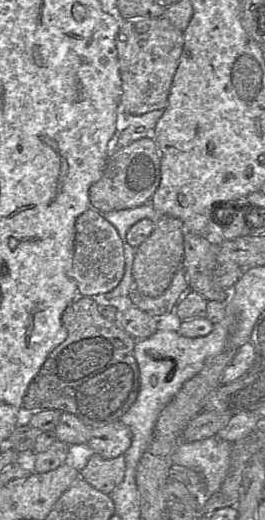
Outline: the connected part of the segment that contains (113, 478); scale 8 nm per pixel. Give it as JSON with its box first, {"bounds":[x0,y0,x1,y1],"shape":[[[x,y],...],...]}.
{"bounds":[80,453,125,495],"shape":[[[93,453],[87,465],[80,471],[80,478],[109,495],[123,481],[125,470],[124,455],[116,458],[104,458]]]}

